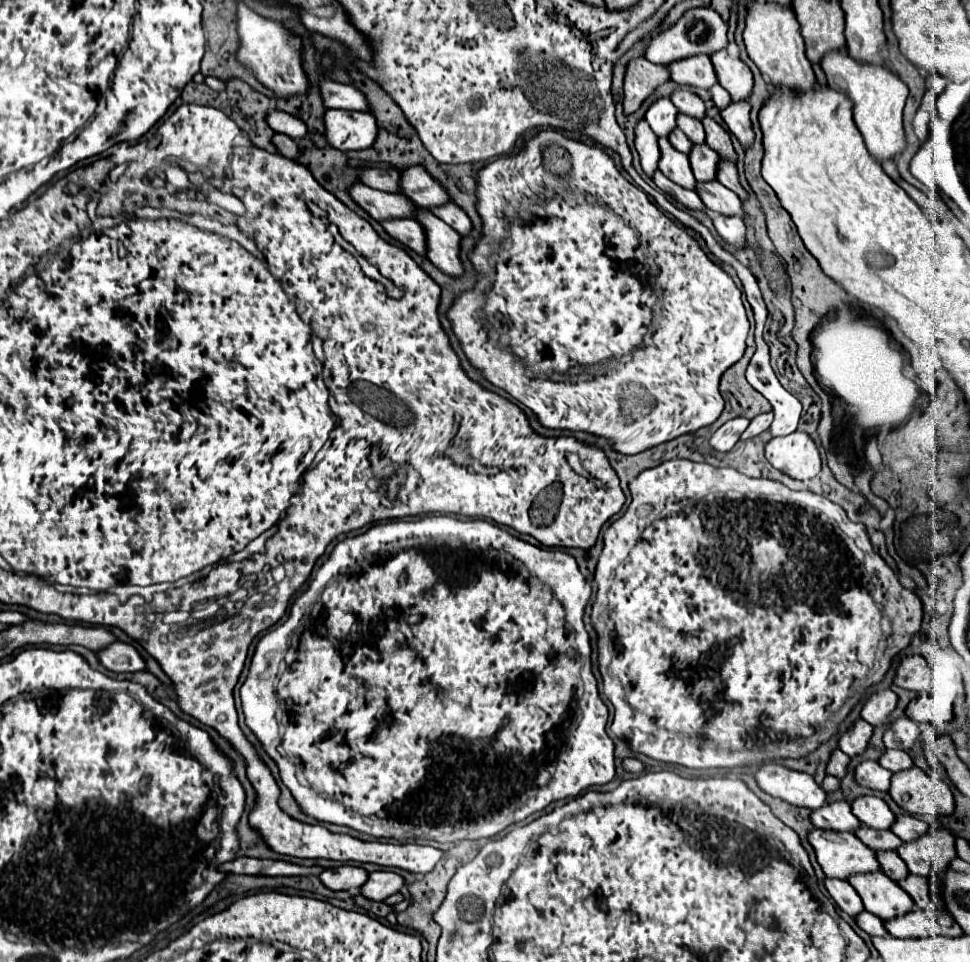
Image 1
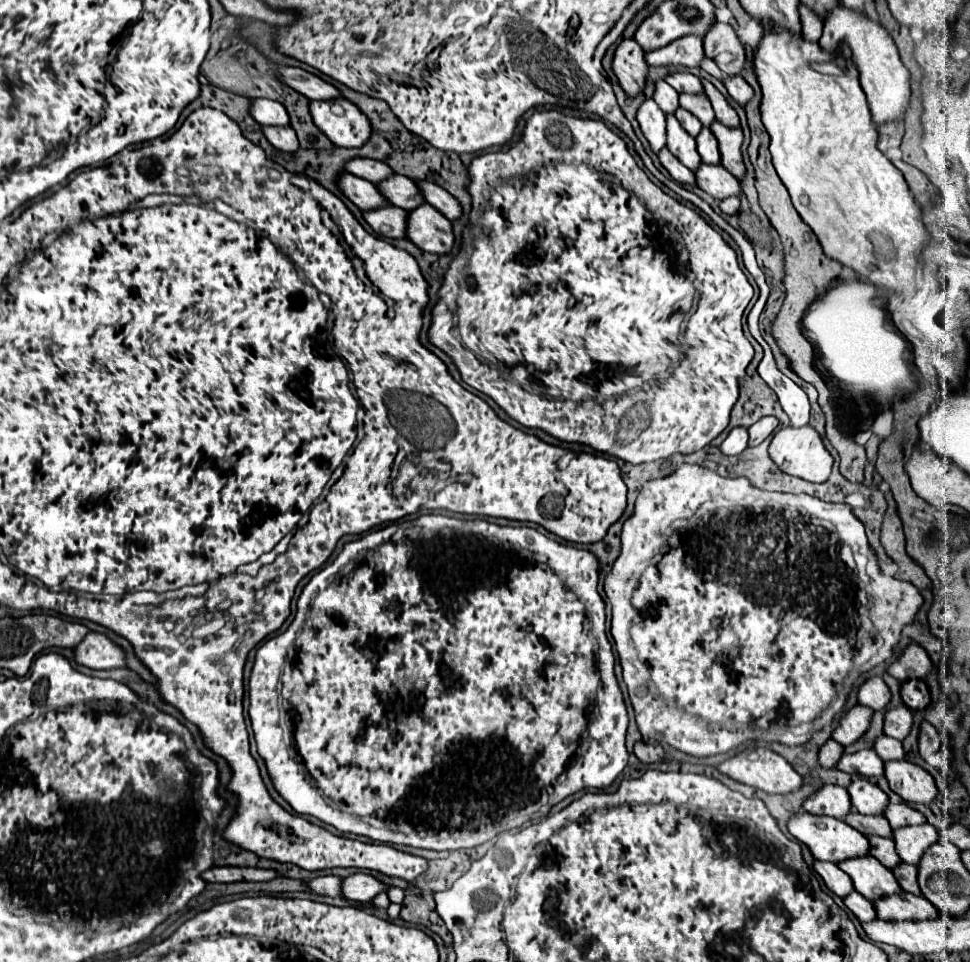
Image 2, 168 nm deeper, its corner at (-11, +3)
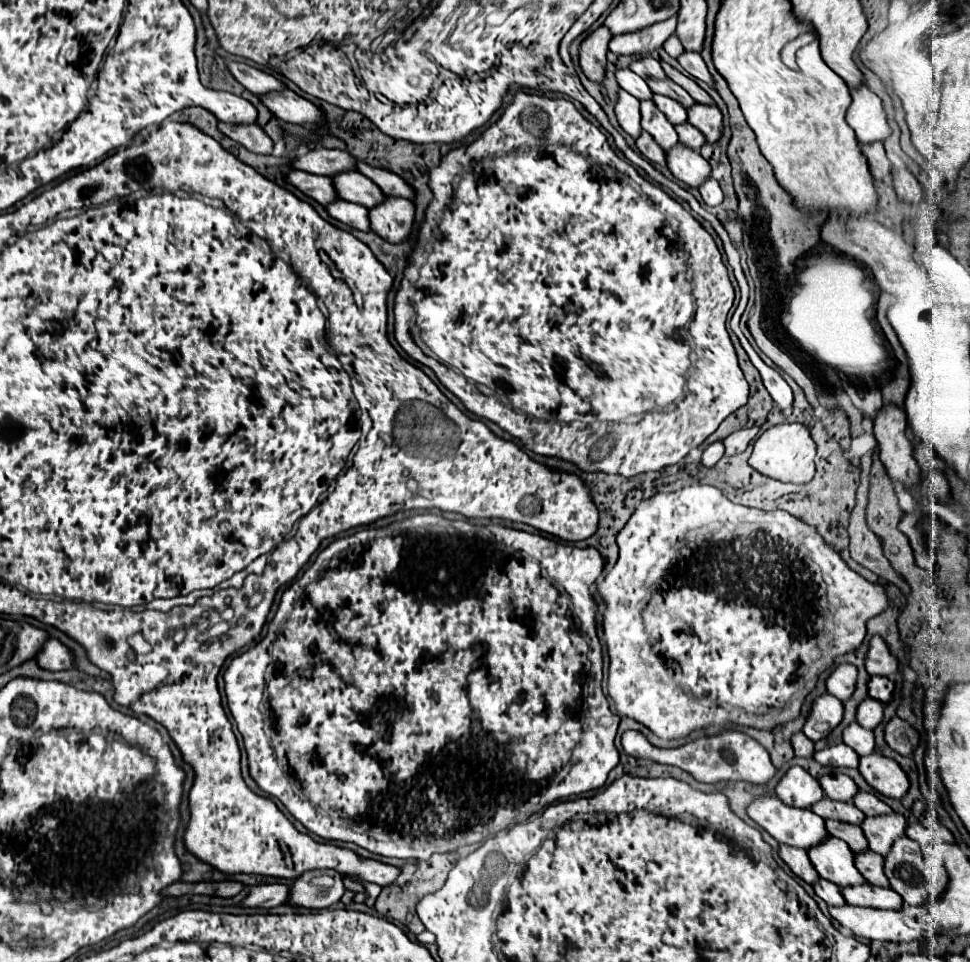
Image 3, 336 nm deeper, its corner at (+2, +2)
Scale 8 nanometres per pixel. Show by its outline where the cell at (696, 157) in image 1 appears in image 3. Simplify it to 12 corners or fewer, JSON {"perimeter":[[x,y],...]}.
{"perimeter":[[690,123],[678,125],[680,143],[700,151],[706,143],[696,127]]}

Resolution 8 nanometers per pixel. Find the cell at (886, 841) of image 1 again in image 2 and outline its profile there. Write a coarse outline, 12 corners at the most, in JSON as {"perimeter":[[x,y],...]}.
{"perimeter":[[857,810],[845,822],[863,834],[891,836],[891,826],[883,816],[863,816]]}

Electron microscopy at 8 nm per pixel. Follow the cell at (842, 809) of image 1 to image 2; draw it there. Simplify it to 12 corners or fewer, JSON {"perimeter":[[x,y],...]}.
{"perimeter":[[823,784],[803,800],[809,814],[845,818],[851,800],[845,788]]}

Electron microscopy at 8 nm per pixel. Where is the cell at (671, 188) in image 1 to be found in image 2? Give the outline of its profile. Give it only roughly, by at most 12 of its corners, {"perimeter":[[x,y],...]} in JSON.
{"perimeter":[[667,148],[657,156],[673,180],[695,184],[695,174],[687,170]]}

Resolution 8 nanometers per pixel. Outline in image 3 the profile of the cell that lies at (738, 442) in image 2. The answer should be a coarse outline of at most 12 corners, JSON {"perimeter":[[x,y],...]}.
{"perimeter":[[724,443],[704,449],[702,465],[712,467],[724,457]]}

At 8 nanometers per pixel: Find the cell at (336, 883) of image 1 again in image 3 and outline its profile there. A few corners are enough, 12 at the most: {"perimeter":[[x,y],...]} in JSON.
{"perimeter":[[256,885],[246,907],[276,907],[290,897],[290,885]]}

